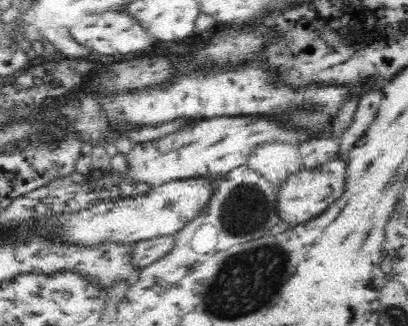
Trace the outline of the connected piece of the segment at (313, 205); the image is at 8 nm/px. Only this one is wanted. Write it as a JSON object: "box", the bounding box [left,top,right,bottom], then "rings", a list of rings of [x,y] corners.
{"box":[276,157,346,227],"rings":[[[337,157],[315,168],[303,167],[294,175],[290,175],[282,185],[277,187],[276,209],[281,227],[294,227],[326,211],[326,208],[345,192],[346,171],[345,160]]]}

